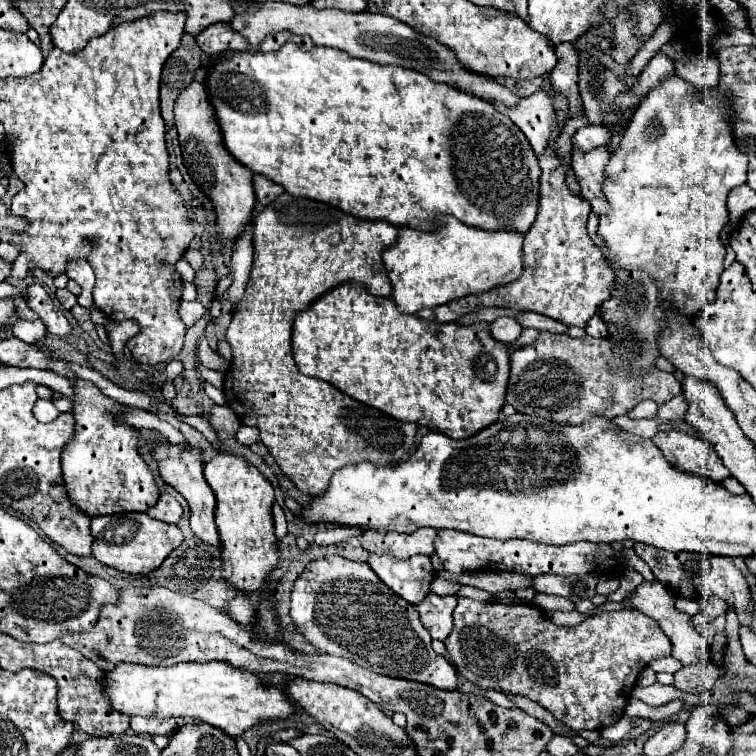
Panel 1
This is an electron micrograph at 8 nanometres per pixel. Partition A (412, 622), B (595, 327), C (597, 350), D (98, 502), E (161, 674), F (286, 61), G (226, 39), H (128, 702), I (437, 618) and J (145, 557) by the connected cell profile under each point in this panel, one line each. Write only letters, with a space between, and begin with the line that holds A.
A
B
C
D
E H
F
G
I
J

